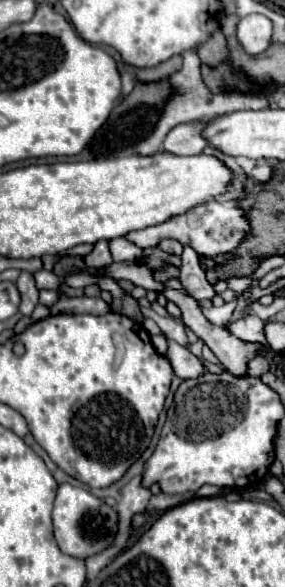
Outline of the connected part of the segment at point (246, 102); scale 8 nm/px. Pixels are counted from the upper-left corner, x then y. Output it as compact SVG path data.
M187 51L183 55L183 67L181 67L181 71L171 75L171 83L173 83L173 87L177 87L177 95L173 95L173 99L169 101L169 107L165 107L165 115L161 115L161 123L157 123L157 131L153 131L153 135L149 135L149 139L145 139L145 143L137 145L137 151L141 155L153 155L153 151L159 151L165 135L181 123L191 123L191 121L197 121L197 119L209 121L209 119L215 119L219 115L227 115L227 113L241 111L241 109L265 109L265 107L269 107L267 97L257 95L257 93L229 91L229 93L213 95L201 79L201 61L193 51Z

